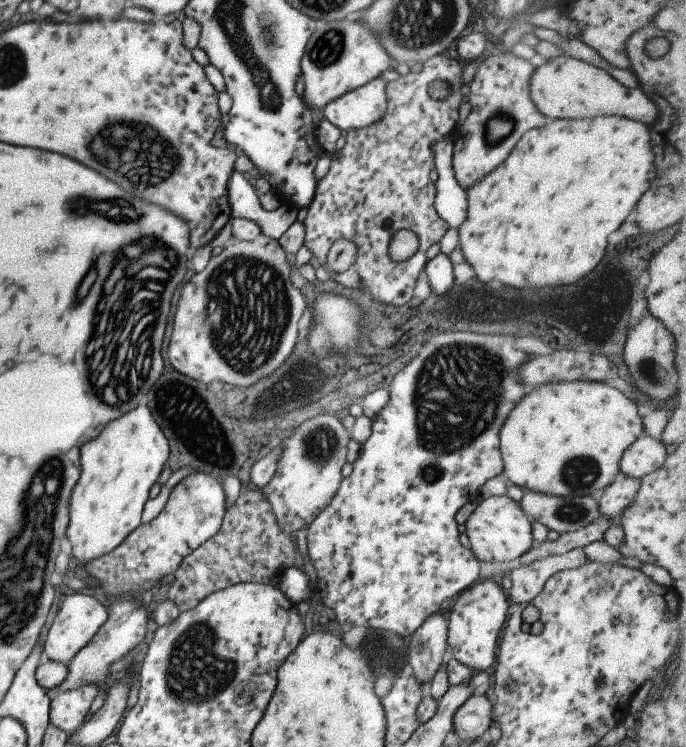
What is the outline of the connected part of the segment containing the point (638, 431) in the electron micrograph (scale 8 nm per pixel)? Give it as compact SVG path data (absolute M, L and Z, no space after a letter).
M576 380L568 382L550 382L548 384L540 384L535 390L526 394L520 404L516 404L518 408L514 408L506 420L506 424L500 428L499 445L502 460L504 463L503 476L509 484L515 484L521 489L528 491L541 492L544 494L554 494L555 496L597 496L616 478L616 474L620 472L620 460L622 454L626 452L626 448L635 440L643 435L643 411L638 405L626 397L622 392L618 391L608 384L602 382L594 382L592 380Z

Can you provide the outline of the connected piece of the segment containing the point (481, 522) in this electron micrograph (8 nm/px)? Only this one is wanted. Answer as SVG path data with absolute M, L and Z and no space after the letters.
M506 495L483 498L462 525L470 541L471 551L478 560L486 562L510 562L521 558L531 549L533 521L526 516L522 507Z

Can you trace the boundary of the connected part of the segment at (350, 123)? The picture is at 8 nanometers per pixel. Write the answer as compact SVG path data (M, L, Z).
M384 78L359 86L336 98L324 108L324 119L335 124L340 130L353 131L374 124L386 112L386 86Z

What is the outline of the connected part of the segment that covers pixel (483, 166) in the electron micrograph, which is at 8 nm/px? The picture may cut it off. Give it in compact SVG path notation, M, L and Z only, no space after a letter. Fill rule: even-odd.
M494 50L485 59L466 86L464 124L453 141L453 169L465 191L502 164L526 130L544 124L544 116L530 98L530 78L537 67L514 56L512 51Z

